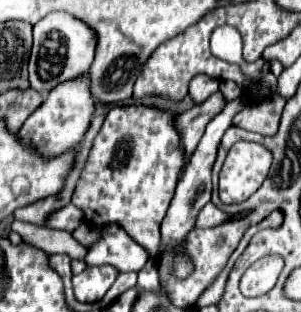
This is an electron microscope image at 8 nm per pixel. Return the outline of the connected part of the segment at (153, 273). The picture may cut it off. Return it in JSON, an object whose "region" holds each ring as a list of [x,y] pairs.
{"region":[[[150,258],[138,272],[137,287],[148,291],[157,291],[160,289],[158,269],[153,259]]]}

